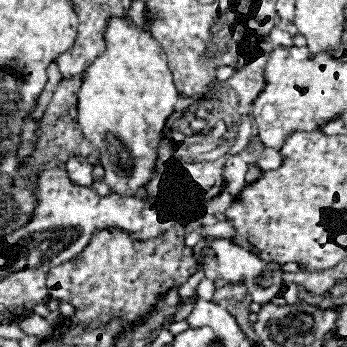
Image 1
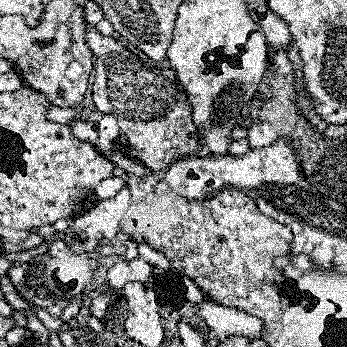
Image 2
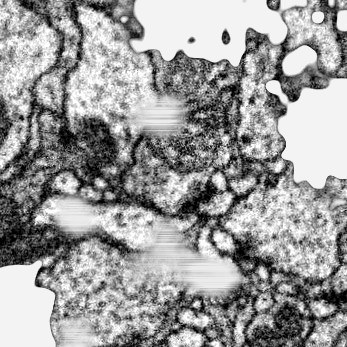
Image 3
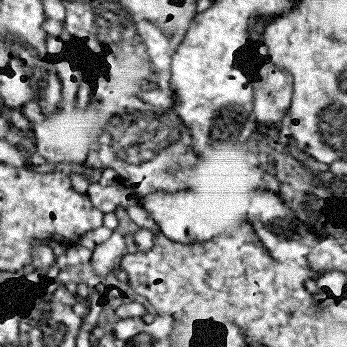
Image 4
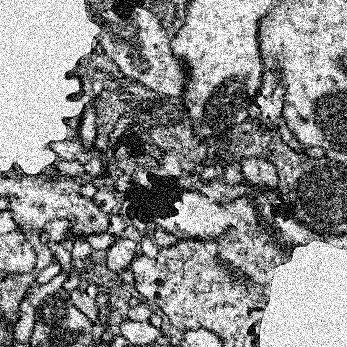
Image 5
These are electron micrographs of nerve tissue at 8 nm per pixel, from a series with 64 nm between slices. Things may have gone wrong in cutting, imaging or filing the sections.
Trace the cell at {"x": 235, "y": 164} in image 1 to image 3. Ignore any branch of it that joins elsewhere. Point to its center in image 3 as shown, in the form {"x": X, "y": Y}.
{"x": 217, "y": 183}

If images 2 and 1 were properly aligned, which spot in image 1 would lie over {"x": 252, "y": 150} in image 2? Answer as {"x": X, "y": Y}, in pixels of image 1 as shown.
{"x": 90, "y": 192}

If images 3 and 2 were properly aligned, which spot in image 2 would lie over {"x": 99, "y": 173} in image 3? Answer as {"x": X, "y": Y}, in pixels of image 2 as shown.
{"x": 227, "y": 128}

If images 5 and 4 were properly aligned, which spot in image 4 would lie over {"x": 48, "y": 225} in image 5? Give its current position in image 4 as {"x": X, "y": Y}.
{"x": 36, "y": 224}

